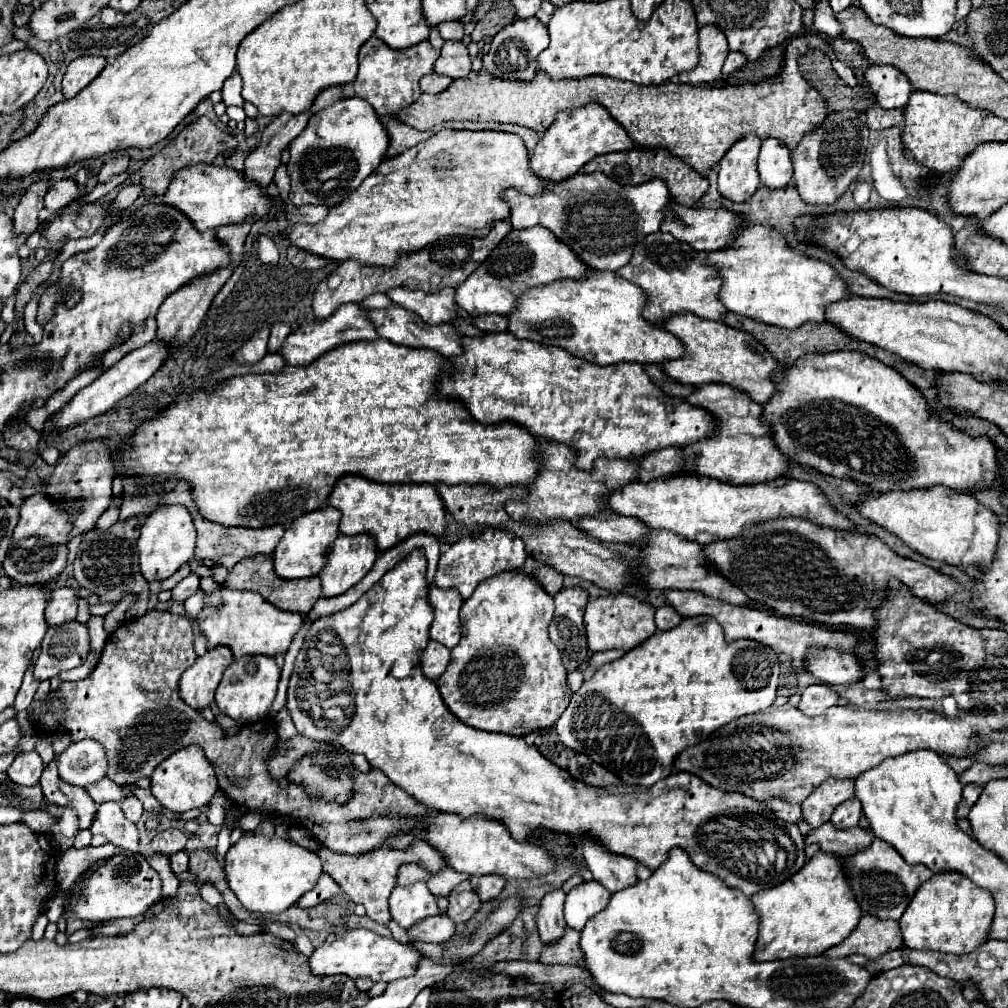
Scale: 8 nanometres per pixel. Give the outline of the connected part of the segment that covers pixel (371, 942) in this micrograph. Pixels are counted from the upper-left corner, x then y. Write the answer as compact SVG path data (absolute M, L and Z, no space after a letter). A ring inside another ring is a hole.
M356 928L346 932L334 942L324 942L314 948L312 956L308 958L310 970L316 976L332 976L332 974L344 974L352 980L356 978L370 978L374 982L392 982L396 978L406 978L416 972L416 964L420 960L420 952L414 950L412 944L400 944L394 938L378 936L376 932Z

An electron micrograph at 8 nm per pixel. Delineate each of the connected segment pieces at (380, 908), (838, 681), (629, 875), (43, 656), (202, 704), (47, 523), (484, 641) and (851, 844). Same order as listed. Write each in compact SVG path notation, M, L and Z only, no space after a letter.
M414 840L406 850L394 850L389 846L378 846L374 850L370 850L370 854L360 854L360 856L344 856L344 854L338 854L334 850L328 850L328 848L322 848L318 852L320 860L322 860L322 866L324 866L324 872L330 874L338 884L340 888L350 896L350 900L354 904L362 904L366 908L366 916L370 916L374 922L378 924L388 924L390 922L390 912L388 912L388 897L390 896L394 886L396 886L396 874L398 874L398 868L400 864L406 864L406 862L416 862L424 868L428 868L432 874L438 874L444 864L444 858L440 858L440 854L436 854L434 846L430 846L428 842L424 840Z
M820 650L820 654L808 654L804 670L830 686L852 686L862 680L862 668L854 654L842 650Z
M584 838L580 846L584 852L586 866L590 868L594 880L606 886L606 890L616 892L632 886L638 880L636 862L632 858L610 854L592 838Z
M66 622L48 628L42 650L34 664L36 680L50 680L64 670L80 666L90 650L88 628L78 622Z
M218 646L200 656L180 678L180 698L194 710L208 708L214 702L214 690L218 688L224 670L232 662L232 652L226 646Z
M36 494L26 498L20 506L20 518L2 566L6 576L10 576L20 586L32 586L60 576L66 568L66 554L68 554L66 542L74 516L76 512L64 512L60 504L56 504L48 496Z
M506 572L506 574L500 574L496 578L488 578L484 580L476 590L474 594L464 600L462 608L460 608L460 624L462 624L462 638L458 642L456 648L452 648L452 660L446 668L446 672L436 680L438 684L438 690L442 694L442 700L444 704L448 706L448 710L458 718L462 720L464 724L472 726L472 728L478 728L478 730L486 730L486 732L502 732L502 734L510 734L510 736L526 736L530 734L532 730L540 730L540 728L548 728L552 726L560 714L566 710L570 698L572 698L572 692L568 690L568 680L566 680L566 668L562 666L562 658L560 658L560 652L558 648L550 642L548 638L548 624L554 616L554 600L546 594L546 590L534 580L530 578L526 572Z
M826 822L808 834L806 844L816 842L820 844L824 852L832 852L832 854L856 854L856 850L868 848L872 840L874 840L874 834L862 826L848 828L848 830L836 830L830 822Z

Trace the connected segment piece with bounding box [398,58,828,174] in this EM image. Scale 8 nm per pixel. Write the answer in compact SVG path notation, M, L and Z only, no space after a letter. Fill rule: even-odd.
M784 58L784 68L778 76L766 78L758 84L740 84L740 86L690 86L690 84L674 84L664 82L662 86L638 86L632 82L608 78L608 76L588 76L588 78L564 78L564 82L552 82L548 74L538 72L532 80L500 80L488 76L488 72L482 68L480 72L470 72L468 78L454 80L444 92L432 96L422 94L412 106L398 112L398 118L416 128L416 130L430 130L434 124L442 124L448 120L474 120L474 122L510 122L518 126L532 128L536 132L544 132L554 122L556 114L562 110L572 110L578 106L586 106L590 102L598 102L604 106L614 120L618 120L630 138L646 148L666 148L672 156L684 160L692 170L706 174L710 168L714 168L726 150L740 140L746 134L756 134L764 140L768 136L781 140L792 151L802 140L802 136L816 126L822 124L822 120L828 116L828 108L824 98L800 76L798 72L798 58Z

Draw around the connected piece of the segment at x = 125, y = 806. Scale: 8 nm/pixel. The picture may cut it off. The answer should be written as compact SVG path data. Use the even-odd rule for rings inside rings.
M128 796L124 802L122 802L122 812L128 820L132 822L140 822L142 814L144 814L144 808L142 808L142 802L136 798L136 796Z

